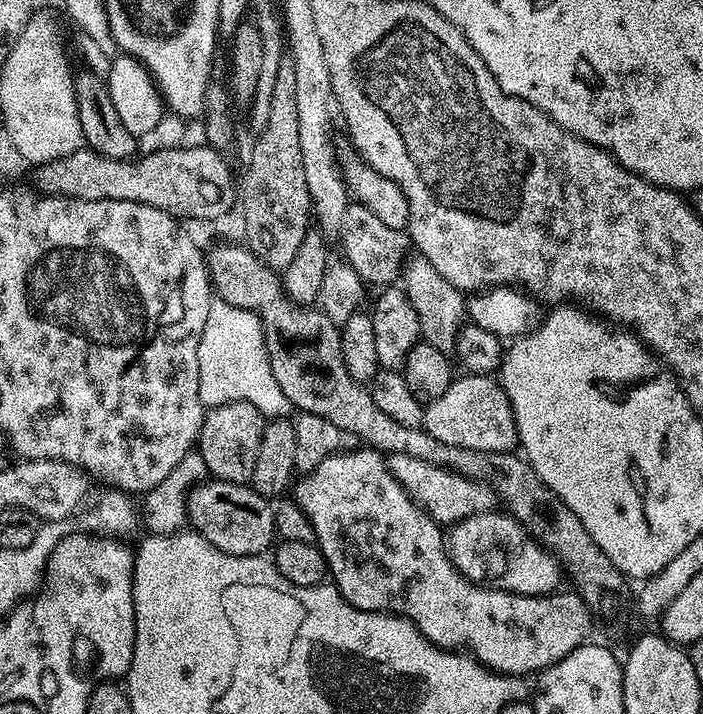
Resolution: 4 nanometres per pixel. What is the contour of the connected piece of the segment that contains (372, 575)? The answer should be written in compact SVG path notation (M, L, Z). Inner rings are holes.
M357 446L346 452L331 453L322 462L318 462L314 471L301 475L295 481L294 499L306 514L310 526L314 526L315 543L318 545L320 553L323 554L324 561L328 564L328 576L340 595L344 597L344 600L350 602L353 608L362 608L367 612L391 612L408 617L415 624L417 631L420 631L430 643L438 648L467 649L485 668L491 668L493 672L499 672L505 676L524 678L527 677L527 672L539 674L544 669L554 666L559 660L566 658L566 654L570 654L575 648L580 648L591 637L588 635L592 632L594 615L580 595L573 594L571 591L569 591L570 593L561 591L559 594L547 596L519 596L513 592L502 592L499 588L474 584L466 577L461 576L458 569L452 564L452 559L448 556L446 536L441 525L437 524L415 500L409 498L408 491L388 473L387 459L374 448Z

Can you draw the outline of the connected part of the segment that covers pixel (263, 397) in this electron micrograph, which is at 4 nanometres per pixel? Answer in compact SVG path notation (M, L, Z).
M215 299L203 326L198 346L199 397L206 408L244 401L252 404L260 414L269 419L289 415L292 405L279 386L270 368L266 350L264 325L260 317L236 304Z

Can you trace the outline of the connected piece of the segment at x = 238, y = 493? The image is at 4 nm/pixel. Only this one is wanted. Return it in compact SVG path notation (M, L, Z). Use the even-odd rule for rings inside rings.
M208 478L197 484L188 494L188 520L214 547L231 556L267 553L276 536L276 517L269 497L258 495L247 483Z

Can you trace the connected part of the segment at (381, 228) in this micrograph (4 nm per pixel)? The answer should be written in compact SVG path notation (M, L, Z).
M359 202L349 203L338 238L344 246L343 259L354 266L354 270L358 270L365 285L388 286L401 279L404 262L410 255L409 237L401 229L382 222L382 218L378 218L378 214L374 214L366 205Z

